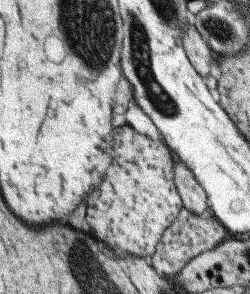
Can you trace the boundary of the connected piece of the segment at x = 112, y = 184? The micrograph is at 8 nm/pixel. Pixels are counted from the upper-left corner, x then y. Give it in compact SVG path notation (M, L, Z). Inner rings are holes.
M123 68L121 69L121 74L124 75L119 78L119 82L117 82L117 86L113 90L115 94L113 94L113 104L111 104L111 108L113 108L113 120L111 120L111 124L113 124L113 130L111 130L113 146L111 148L101 148L101 150L113 150L113 160L111 160L107 178L103 180L105 186L101 184L99 188L95 188L95 192L89 194L86 220L93 229L91 233L97 239L110 246L110 248L113 248L118 257L123 253L143 257L153 256L157 244L161 241L163 232L173 224L173 220L178 217L184 204L182 195L174 181L174 161L171 149L163 140L155 141L146 135L139 134L133 127L127 124L125 113L131 101L135 101L134 85L131 84L130 79L125 75ZM97 204L99 204L99 208L103 208L103 204L109 206L109 208L103 208L103 212L97 212Z

